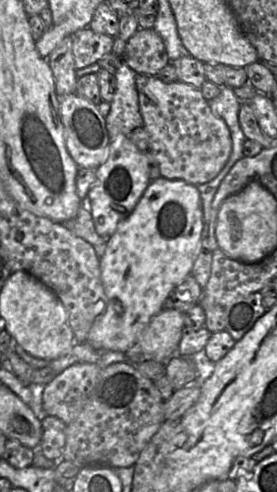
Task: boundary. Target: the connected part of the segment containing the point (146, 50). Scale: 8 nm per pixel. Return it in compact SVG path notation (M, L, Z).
M139 28L127 41L123 62L137 74L157 76L170 59L161 36L153 28Z

